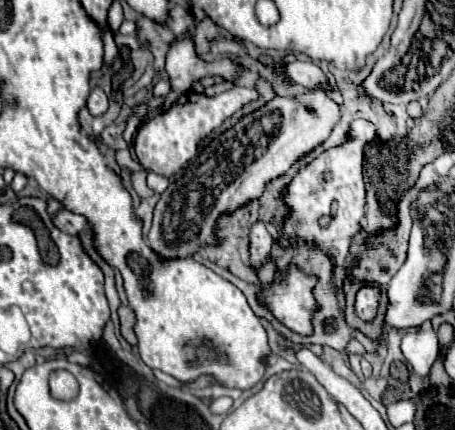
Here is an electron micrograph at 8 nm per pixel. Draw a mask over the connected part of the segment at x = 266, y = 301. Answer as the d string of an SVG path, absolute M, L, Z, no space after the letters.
M268 256L266 258L266 262L264 264L260 264L258 268L254 268L254 276L256 276L256 286L258 286L258 290L256 290L256 298L258 298L258 302L260 304L264 304L270 312L272 312L272 316L280 322L280 324L284 324L288 330L292 330L292 332L296 332L296 334L300 334L300 336L310 336L312 334L312 314L318 310L318 304L316 304L316 298L314 298L314 294L312 294L312 290L314 290L314 286L316 286L316 276L312 276L312 274L304 274L302 272L302 268L298 268L296 264L288 264L286 266L286 272L282 274L282 280L278 282L276 280L276 274L278 274L280 270L274 266L274 258L272 256Z

